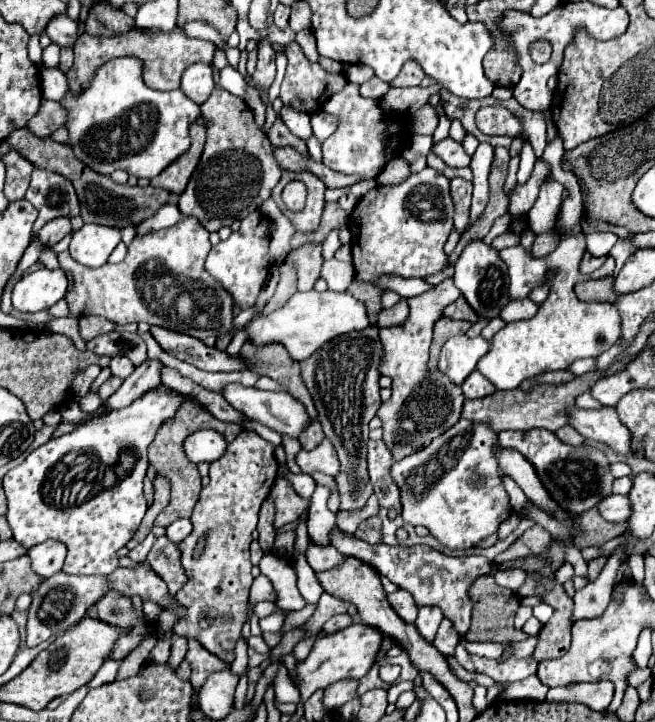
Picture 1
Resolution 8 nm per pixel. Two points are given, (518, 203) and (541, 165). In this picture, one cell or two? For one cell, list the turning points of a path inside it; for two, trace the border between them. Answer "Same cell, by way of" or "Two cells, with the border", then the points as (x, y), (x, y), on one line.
Same cell, by way of (531, 188)

